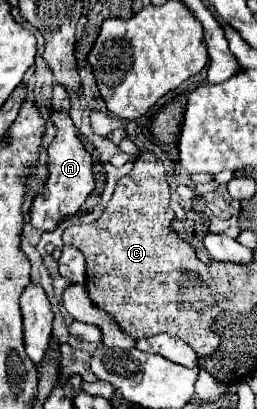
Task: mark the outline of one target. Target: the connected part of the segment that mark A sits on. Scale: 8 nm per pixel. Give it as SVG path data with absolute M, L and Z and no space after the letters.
M51 110L49 114L51 114L51 120L57 128L57 134L55 134L55 140L47 148L47 160L49 162L47 162L45 186L35 194L35 198L31 202L31 208L29 208L31 224L35 228L43 230L43 232L45 230L55 230L57 224L63 218L73 216L81 208L85 198L95 188L93 160L91 160L91 154L83 148L71 116L67 112L57 112L57 110Z

